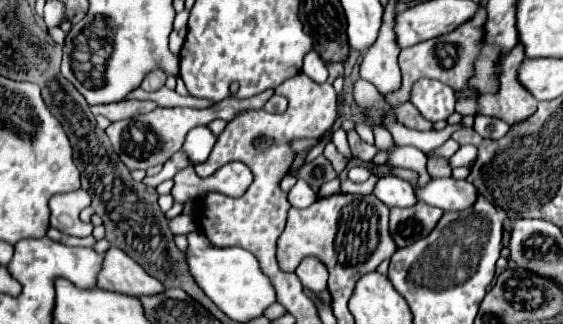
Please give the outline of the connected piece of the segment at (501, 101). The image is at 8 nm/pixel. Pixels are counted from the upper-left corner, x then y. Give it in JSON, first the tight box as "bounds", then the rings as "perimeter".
{"bounds":[456,42,538,124],"perimeter":[[[520,42],[500,60],[500,90],[496,94],[470,94],[468,98],[458,98],[456,102],[456,110],[466,116],[466,114],[486,114],[486,116],[494,116],[500,118],[508,124],[516,124],[522,122],[524,118],[530,118],[536,112],[538,100],[532,98],[532,94],[528,94],[528,90],[524,90],[524,86],[520,86],[520,80],[516,80],[516,70],[520,68],[520,62],[524,62],[524,50],[520,50]]]}

